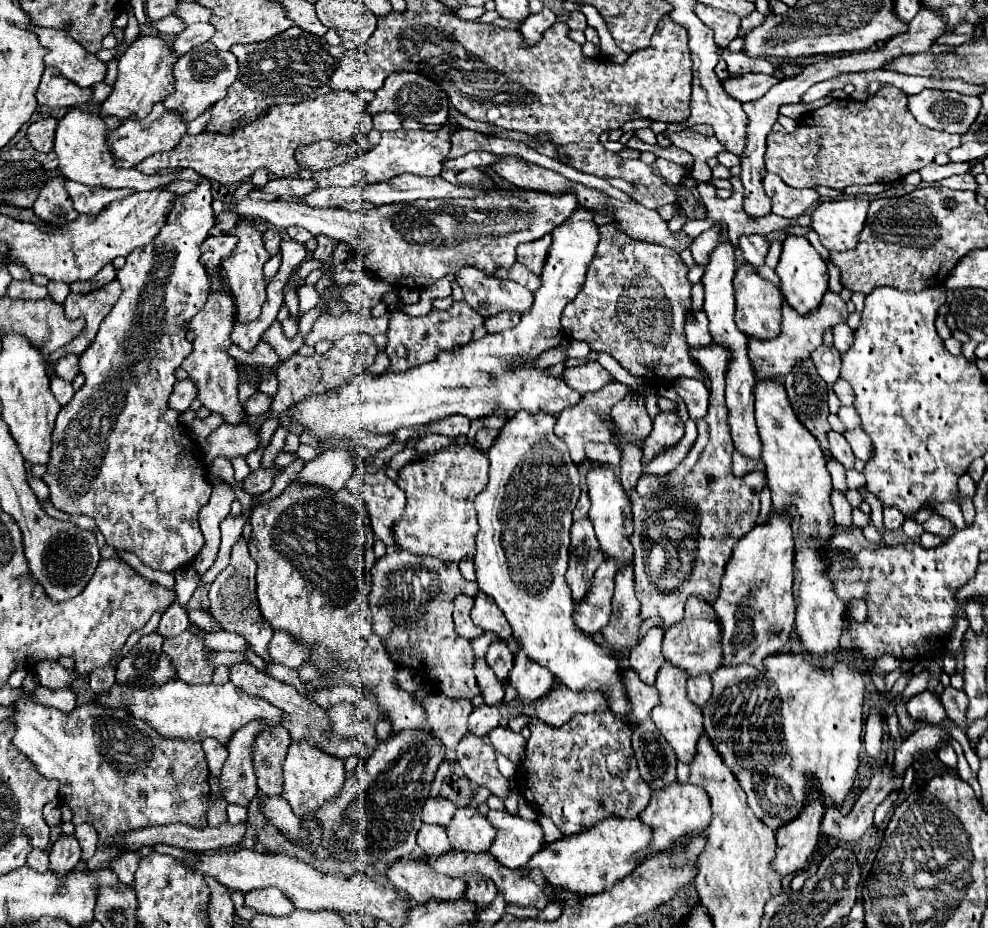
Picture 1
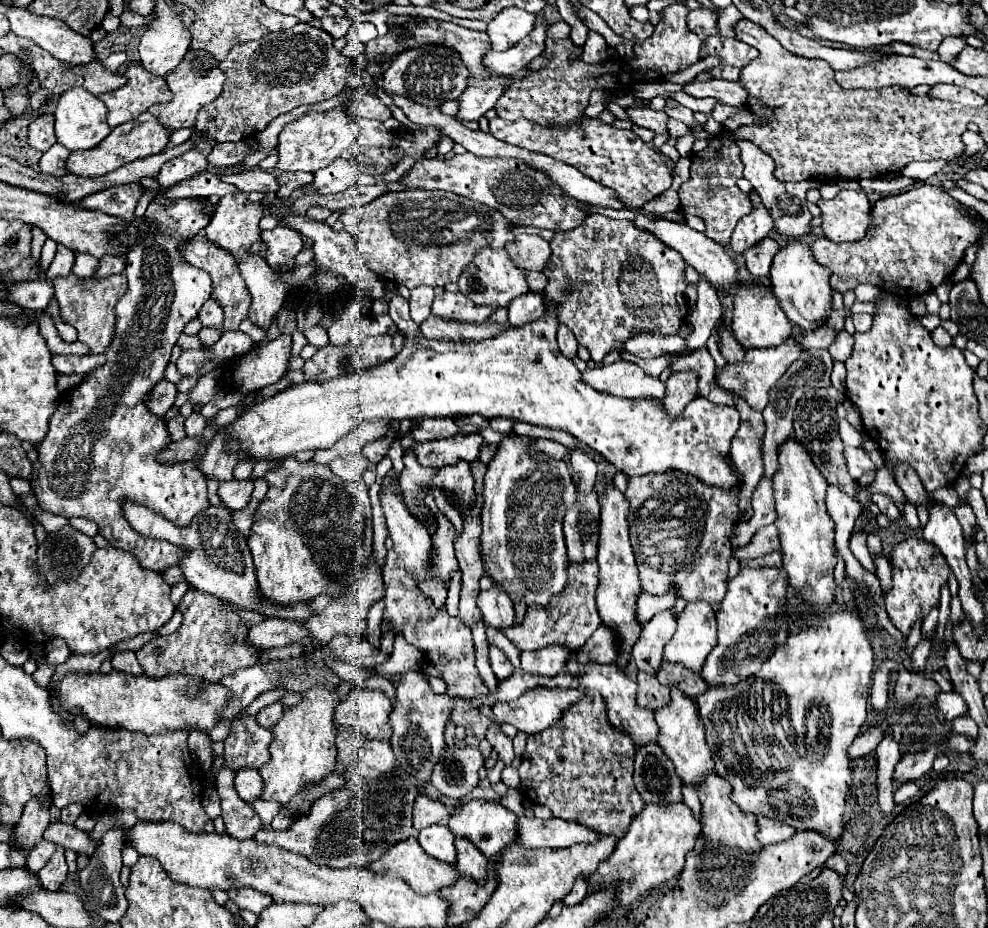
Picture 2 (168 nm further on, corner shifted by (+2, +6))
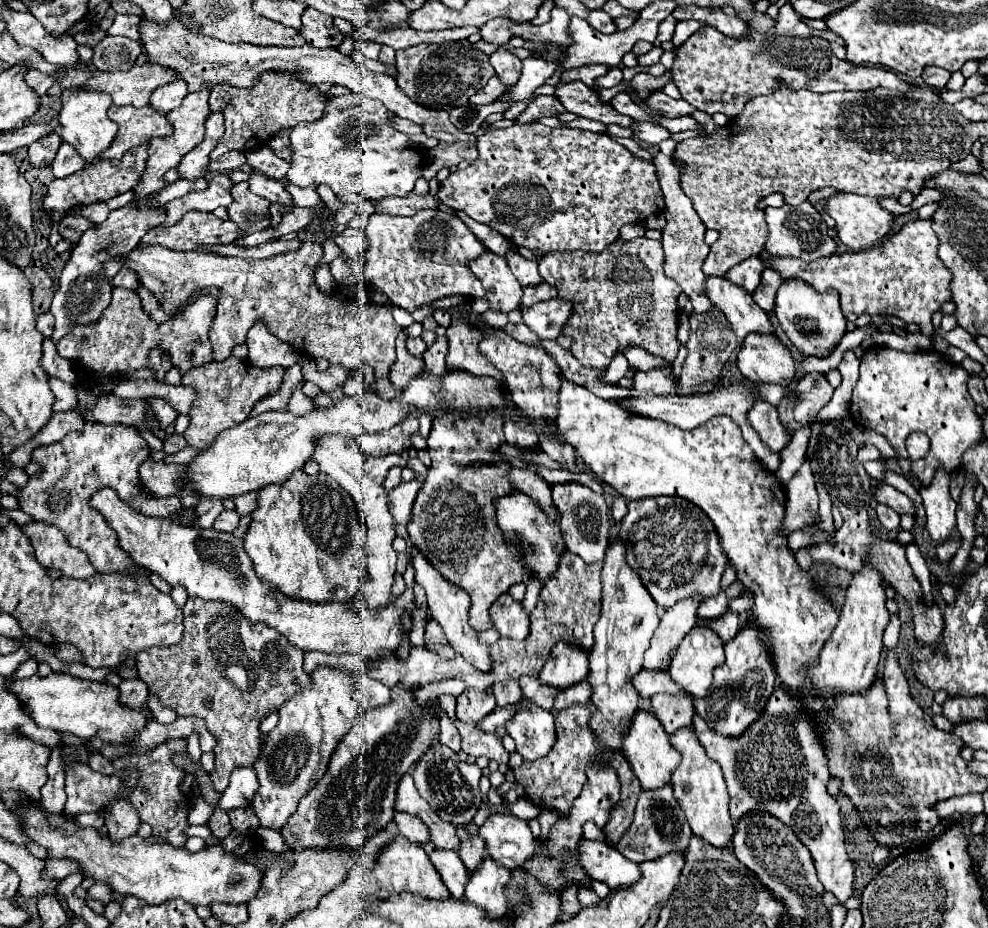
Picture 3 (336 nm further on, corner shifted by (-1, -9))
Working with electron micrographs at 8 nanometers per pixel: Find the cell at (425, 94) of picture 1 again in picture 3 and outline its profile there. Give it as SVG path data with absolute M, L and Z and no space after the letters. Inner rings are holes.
M458 41L446 43L420 43L396 51L396 69L398 69L398 87L416 103L422 103L430 109L454 109L468 105L468 97L480 91L488 79L494 75L490 65L490 55L460 45Z

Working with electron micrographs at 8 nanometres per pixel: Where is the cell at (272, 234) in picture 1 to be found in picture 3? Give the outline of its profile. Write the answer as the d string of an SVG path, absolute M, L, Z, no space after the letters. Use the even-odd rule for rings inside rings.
M408 193L406 197L382 199L376 205L380 213L390 213L390 215L416 215L416 211L420 209L438 209L438 201L430 193L426 195Z

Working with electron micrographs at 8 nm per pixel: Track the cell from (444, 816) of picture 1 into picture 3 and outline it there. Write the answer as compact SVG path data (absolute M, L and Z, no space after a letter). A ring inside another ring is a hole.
M398 811L398 813L394 815L394 823L398 825L400 833L402 833L408 841L420 843L420 845L426 843L428 831L426 831L426 825L424 825L418 817L414 817L414 815L410 815L410 813L400 813L400 811Z

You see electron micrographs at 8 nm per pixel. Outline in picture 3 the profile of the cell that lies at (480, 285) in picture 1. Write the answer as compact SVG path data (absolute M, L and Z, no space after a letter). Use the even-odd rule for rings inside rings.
M486 251L484 255L480 255L478 259L474 259L470 263L470 269L482 281L492 309L508 313L512 309L520 307L522 287L514 279L514 275L502 255Z

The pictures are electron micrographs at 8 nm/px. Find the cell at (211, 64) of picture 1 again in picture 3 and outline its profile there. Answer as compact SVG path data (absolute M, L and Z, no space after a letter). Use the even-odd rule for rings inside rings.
M196 91L196 93L188 93L182 101L182 105L174 111L170 111L170 115L166 115L168 123L172 123L174 127L174 133L170 135L170 139L152 139L150 145L148 145L148 159L146 159L146 171L142 173L140 177L140 183L134 187L134 201L132 203L138 203L138 207L150 199L150 195L154 195L156 191L164 189L168 183L164 181L164 173L168 169L174 169L182 157L192 151L192 147L196 147L202 139L204 139L204 121L206 121L206 115L210 113L210 107L208 107L208 93L210 91Z

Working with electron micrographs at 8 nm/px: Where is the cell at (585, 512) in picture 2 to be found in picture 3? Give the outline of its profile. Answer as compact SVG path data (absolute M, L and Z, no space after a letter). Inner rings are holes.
M568 481L568 483L558 483L552 487L552 501L562 515L560 529L562 529L566 549L574 555L580 555L586 563L602 561L610 545L610 537L608 537L610 521L608 521L608 507L604 497L576 481Z

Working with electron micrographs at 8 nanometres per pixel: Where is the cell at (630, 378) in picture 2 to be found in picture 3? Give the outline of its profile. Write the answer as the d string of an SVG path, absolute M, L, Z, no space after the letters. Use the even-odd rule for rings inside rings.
M736 381L732 385L718 385L716 391L712 393L706 393L706 395L698 395L698 393L686 393L686 395L670 395L670 397L658 397L658 395L640 395L640 397L634 397L634 399L628 399L624 401L624 409L628 411L636 411L640 413L642 417L650 417L650 419L660 419L660 421L666 421L670 425L676 425L680 429L694 429L702 423L706 423L708 419L716 417L716 415L726 415L730 419L734 419L738 423L738 427L742 429L742 437L746 439L746 443L750 443L750 447L754 449L756 457L766 465L768 471L778 471L780 467L780 455L776 455L774 451L770 451L770 447L766 447L762 443L762 439L758 437L758 433L752 429L752 425L748 423L748 411L752 409L756 401L756 395L750 393L750 389L744 387L744 383Z

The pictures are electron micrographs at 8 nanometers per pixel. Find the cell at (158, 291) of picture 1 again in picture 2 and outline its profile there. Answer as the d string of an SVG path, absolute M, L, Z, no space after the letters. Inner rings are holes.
M193 132L191 140L195 142L195 148L191 148L189 152L181 154L175 160L169 160L161 168L157 176L159 192L155 200L151 200L145 212L145 220L149 224L141 228L143 236L139 236L139 240L129 248L125 256L125 262L127 262L125 274L129 278L129 288L115 306L113 338L111 338L111 344L103 352L107 362L99 368L93 368L77 388L71 388L61 394L57 410L49 420L49 434L45 436L43 444L39 444L37 448L39 460L33 464L33 474L31 474L31 486L35 488L35 498L39 500L39 506L45 512L63 514L67 518L83 516L87 520L97 522L99 534L105 536L111 546L131 552L145 568L151 568L157 572L163 572L171 566L179 566L179 560L183 560L185 550L177 548L175 544L167 544L167 540L153 540L135 532L133 526L127 524L127 520L123 520L123 510L121 510L123 500L139 502L145 508L159 512L163 518L171 520L177 526L191 524L197 512L209 508L205 476L193 462L163 464L157 460L159 452L171 444L171 438L167 432L165 418L155 416L147 408L147 396L151 394L151 388L159 380L165 378L165 368L171 360L171 348L181 336L185 324L197 316L201 304L205 304L205 300L209 300L211 296L211 276L207 276L207 272L199 268L193 268L185 260L185 254L183 254L183 246L199 230L203 230L211 220L211 216L203 212L205 198L173 200L165 196L171 184L175 186L177 182L193 178L205 172L209 166L207 154L211 152L213 144L201 132Z

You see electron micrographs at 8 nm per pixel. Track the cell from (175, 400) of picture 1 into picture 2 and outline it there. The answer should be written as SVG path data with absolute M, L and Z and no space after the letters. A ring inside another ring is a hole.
M161 380L161 382L151 390L149 410L155 412L157 416L163 416L163 414L175 404L175 398L177 398L177 388L175 388L175 384L169 382L169 380Z

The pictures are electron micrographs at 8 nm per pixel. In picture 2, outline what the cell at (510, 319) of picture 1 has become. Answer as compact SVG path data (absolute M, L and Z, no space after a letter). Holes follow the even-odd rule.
M529 292L527 296L517 296L515 300L511 300L507 310L507 322L511 326L523 326L531 320L537 320L543 314L543 296L533 292Z

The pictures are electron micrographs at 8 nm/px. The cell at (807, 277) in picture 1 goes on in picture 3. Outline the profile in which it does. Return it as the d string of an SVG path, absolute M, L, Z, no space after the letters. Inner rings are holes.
M782 283L776 295L774 313L792 345L806 357L828 357L846 333L846 317L840 311L836 291L818 293L806 287L806 283Z

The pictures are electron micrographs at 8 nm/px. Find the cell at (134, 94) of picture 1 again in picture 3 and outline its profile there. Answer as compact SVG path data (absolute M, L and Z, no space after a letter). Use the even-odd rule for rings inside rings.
M114 105L108 111L108 117L118 125L118 133L110 147L100 153L100 159L108 159L110 163L118 163L128 149L150 143L152 137L168 137L172 131L166 117L156 115L150 107L134 109Z

